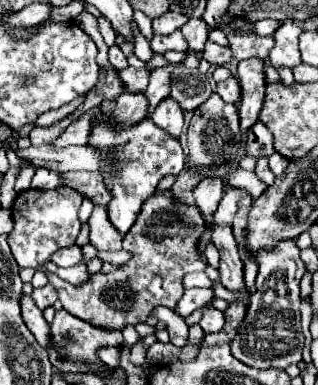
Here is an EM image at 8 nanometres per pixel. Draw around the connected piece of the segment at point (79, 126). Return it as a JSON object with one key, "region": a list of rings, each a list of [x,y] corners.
{"region":[[[86,112],[82,114],[82,118],[76,118],[76,122],[72,122],[64,132],[62,136],[52,142],[52,146],[58,146],[58,148],[64,148],[64,146],[84,146],[88,144],[88,134],[90,134],[90,118],[92,118],[92,112]]]}

